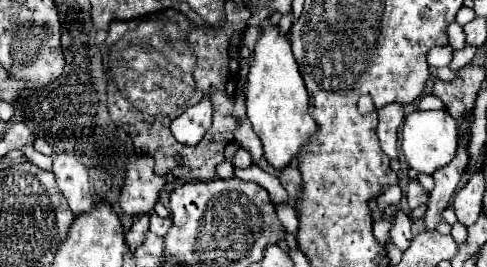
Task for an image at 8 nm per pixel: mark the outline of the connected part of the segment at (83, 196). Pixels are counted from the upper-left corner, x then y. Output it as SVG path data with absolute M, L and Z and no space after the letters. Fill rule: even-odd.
M59 152L53 156L53 170L57 186L61 194L67 198L69 208L75 214L89 212L93 208L93 196L91 196L91 184L87 176L87 168L83 162L71 154Z

